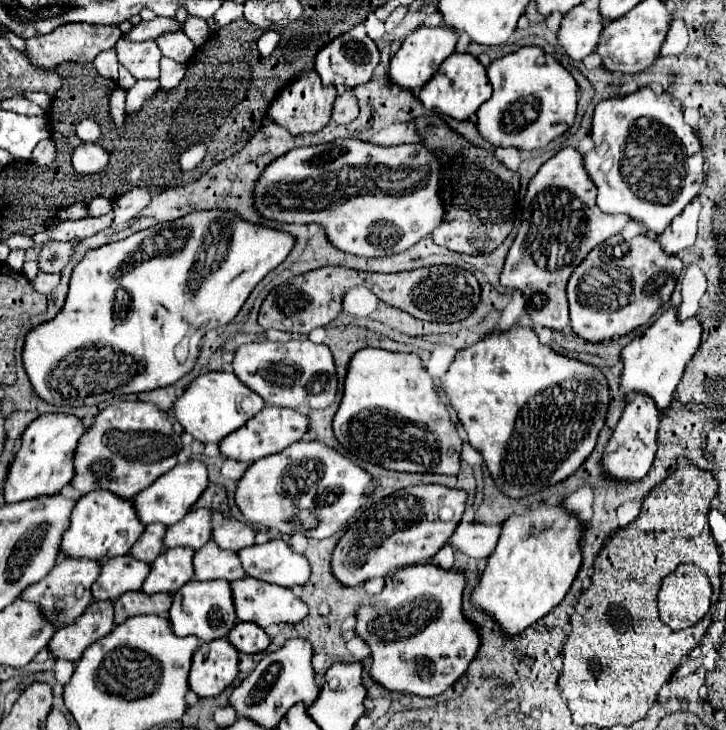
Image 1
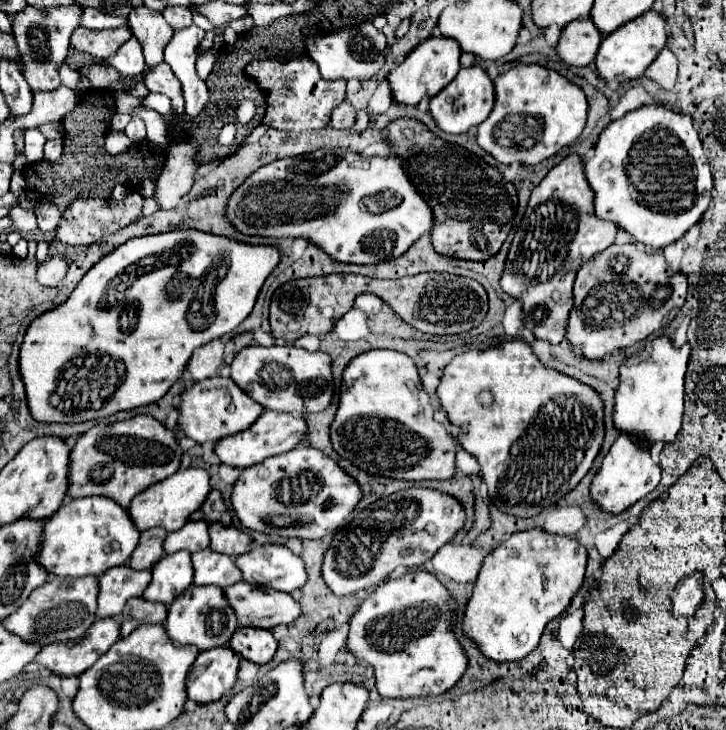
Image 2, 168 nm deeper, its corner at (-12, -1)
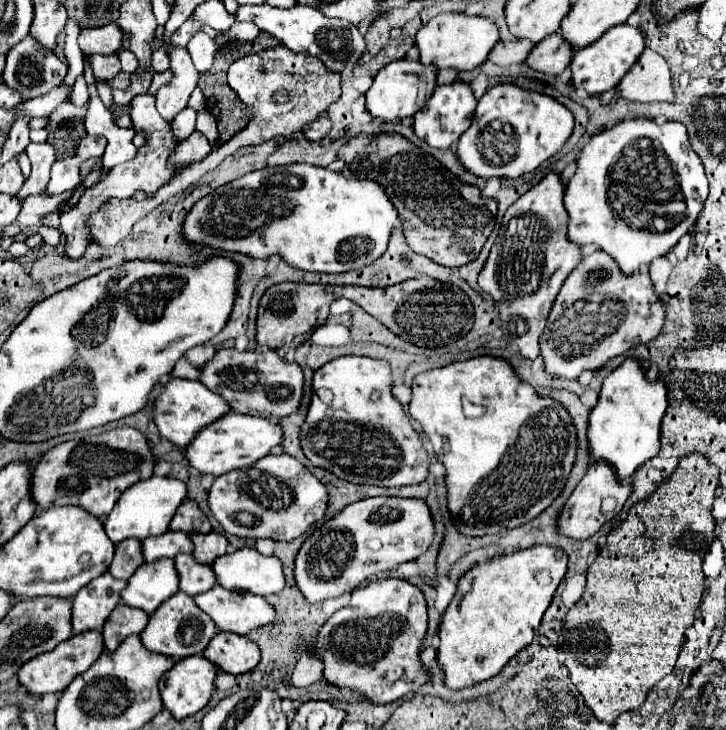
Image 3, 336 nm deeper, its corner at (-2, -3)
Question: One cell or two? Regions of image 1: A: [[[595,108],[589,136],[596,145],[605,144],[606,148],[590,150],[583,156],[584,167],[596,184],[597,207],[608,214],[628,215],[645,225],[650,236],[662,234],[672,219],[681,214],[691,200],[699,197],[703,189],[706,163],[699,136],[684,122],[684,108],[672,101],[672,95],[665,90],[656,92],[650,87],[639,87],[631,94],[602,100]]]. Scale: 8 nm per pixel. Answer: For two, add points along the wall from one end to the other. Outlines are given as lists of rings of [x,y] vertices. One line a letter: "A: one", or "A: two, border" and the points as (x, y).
A: one

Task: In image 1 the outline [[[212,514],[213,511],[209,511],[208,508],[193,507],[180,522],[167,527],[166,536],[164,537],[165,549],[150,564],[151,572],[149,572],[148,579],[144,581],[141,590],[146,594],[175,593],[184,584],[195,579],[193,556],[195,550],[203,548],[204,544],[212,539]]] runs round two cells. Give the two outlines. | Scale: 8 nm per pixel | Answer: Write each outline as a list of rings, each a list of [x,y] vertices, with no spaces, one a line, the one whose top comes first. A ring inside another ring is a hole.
[[[193,507],[186,516],[167,527],[164,547],[187,547],[198,550],[212,539],[212,514],[208,508]]]
[[[176,547],[164,549],[150,564],[151,572],[142,589],[146,594],[158,592],[175,593],[184,584],[195,579],[193,573],[192,548]]]

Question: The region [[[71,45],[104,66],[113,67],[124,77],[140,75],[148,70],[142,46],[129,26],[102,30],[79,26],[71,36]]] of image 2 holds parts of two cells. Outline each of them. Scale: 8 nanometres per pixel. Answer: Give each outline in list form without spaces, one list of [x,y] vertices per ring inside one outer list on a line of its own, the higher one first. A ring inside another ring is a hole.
[[[79,26],[71,36],[71,45],[82,53],[101,61],[116,54],[119,47],[133,37],[129,26],[93,30]]]
[[[134,36],[124,45],[121,45],[116,54],[102,59],[99,63],[107,67],[113,67],[124,77],[140,75],[144,70],[148,70],[142,46]]]

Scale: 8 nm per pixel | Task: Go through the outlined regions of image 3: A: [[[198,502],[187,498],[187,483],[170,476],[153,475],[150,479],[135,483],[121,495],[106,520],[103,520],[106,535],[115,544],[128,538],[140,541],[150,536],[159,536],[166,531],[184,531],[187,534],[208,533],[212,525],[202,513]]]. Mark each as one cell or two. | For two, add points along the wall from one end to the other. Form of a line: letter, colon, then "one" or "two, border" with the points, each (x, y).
A: two, border (187, 498), (176, 508), (169, 522), (169, 529)

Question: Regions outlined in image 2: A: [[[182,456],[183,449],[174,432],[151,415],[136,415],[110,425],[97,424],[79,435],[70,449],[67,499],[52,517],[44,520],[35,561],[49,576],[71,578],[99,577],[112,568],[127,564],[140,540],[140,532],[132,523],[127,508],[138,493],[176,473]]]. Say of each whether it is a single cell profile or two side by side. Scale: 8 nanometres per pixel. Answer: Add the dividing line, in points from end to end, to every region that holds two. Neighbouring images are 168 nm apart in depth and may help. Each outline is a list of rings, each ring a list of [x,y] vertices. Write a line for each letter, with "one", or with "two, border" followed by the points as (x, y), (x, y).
A: two, border (67, 499), (69, 497), (78, 498), (91, 495), (107, 496), (126, 509)

